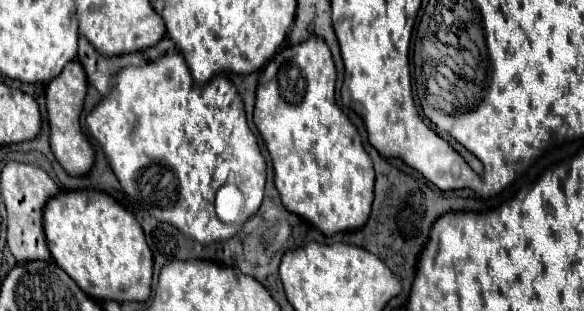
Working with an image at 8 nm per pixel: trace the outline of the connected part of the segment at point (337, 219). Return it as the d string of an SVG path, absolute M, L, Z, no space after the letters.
M321 37L287 45L265 65L257 85L253 121L265 141L269 155L273 157L275 187L289 211L311 221L323 235L351 231L365 225L373 203L373 161L363 149L355 125L335 105L335 65L331 51Z

